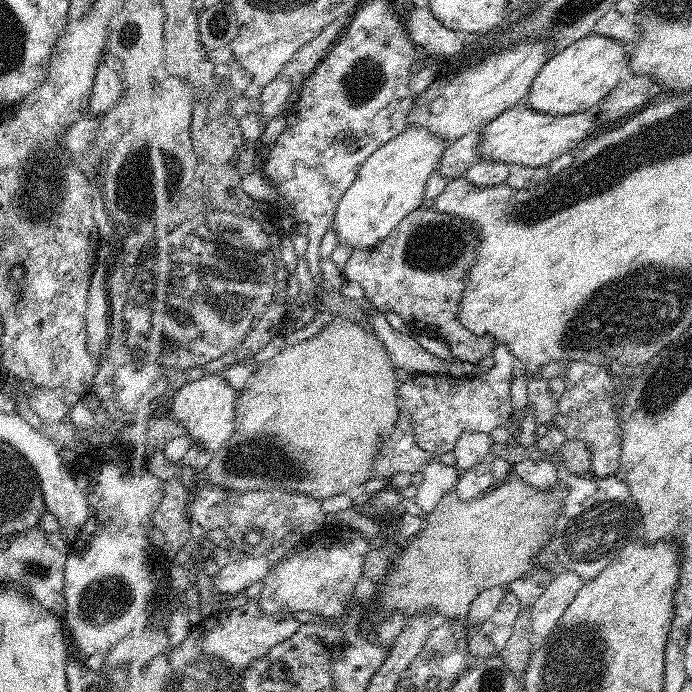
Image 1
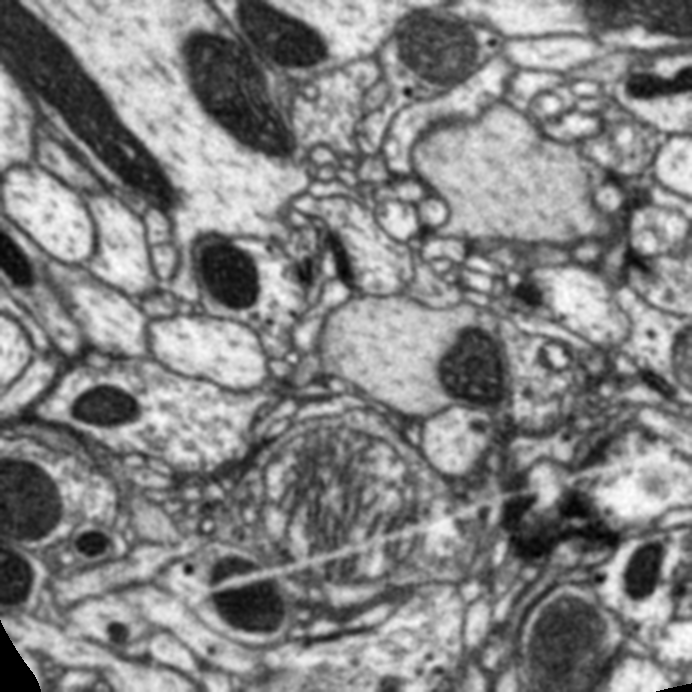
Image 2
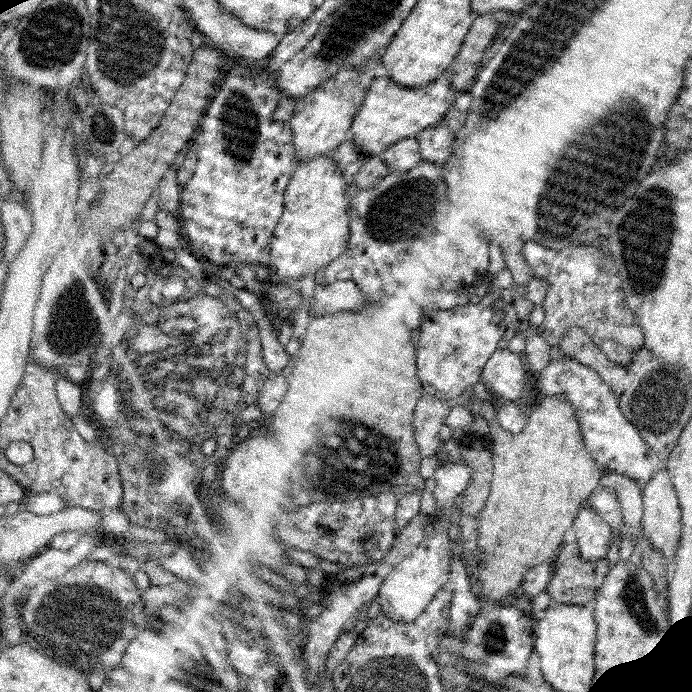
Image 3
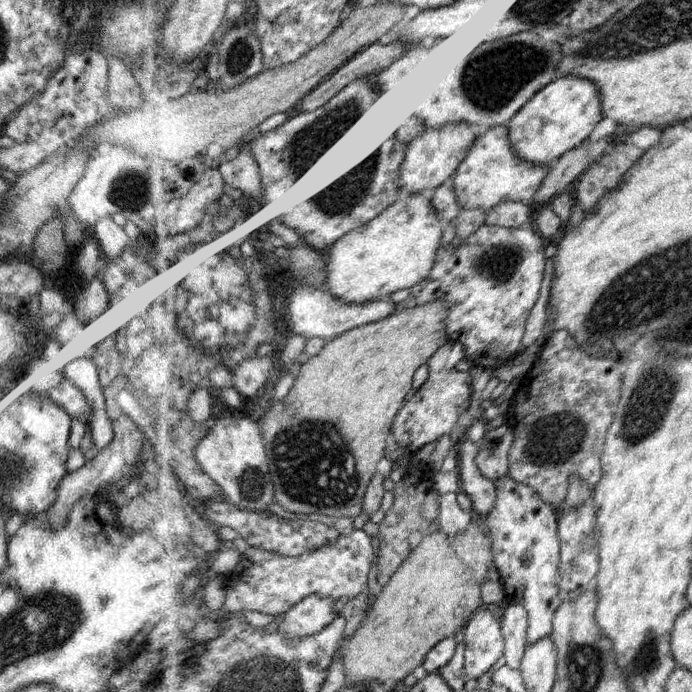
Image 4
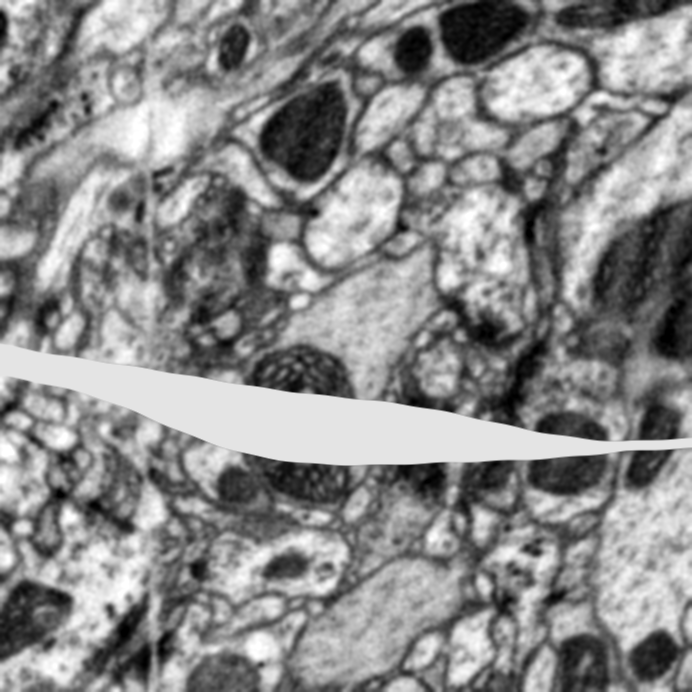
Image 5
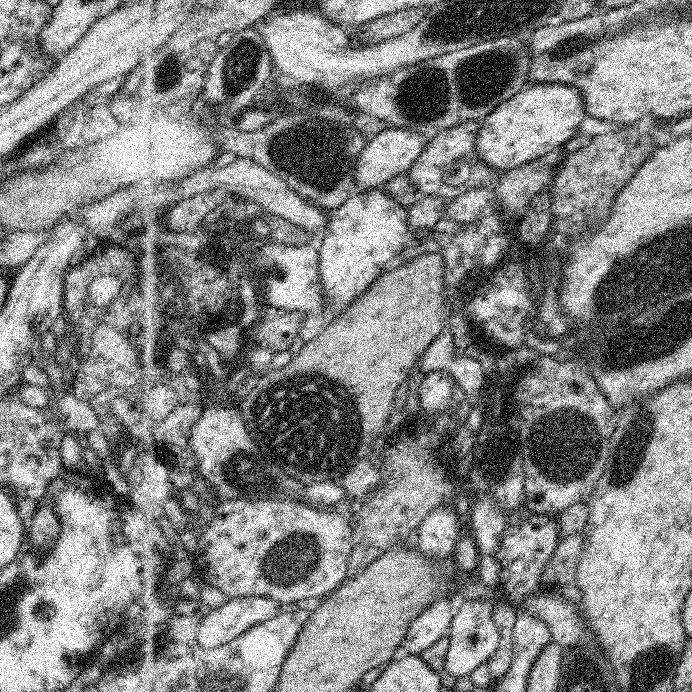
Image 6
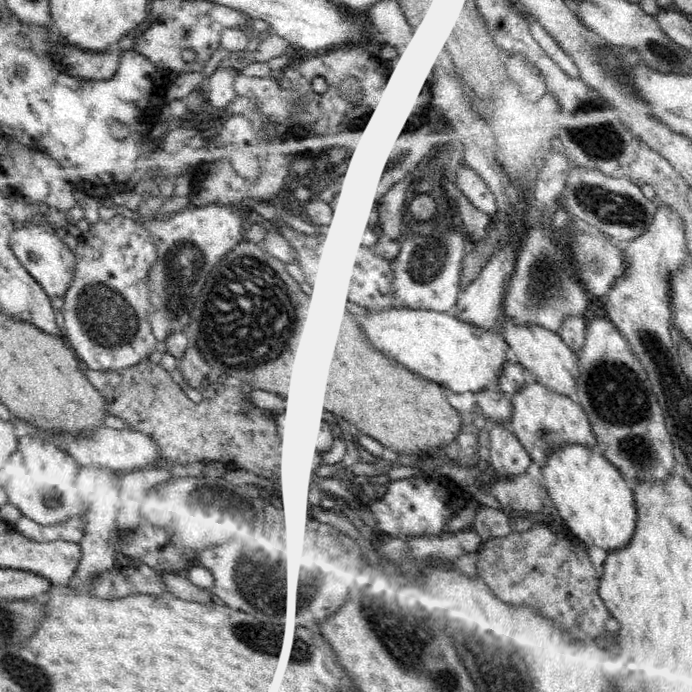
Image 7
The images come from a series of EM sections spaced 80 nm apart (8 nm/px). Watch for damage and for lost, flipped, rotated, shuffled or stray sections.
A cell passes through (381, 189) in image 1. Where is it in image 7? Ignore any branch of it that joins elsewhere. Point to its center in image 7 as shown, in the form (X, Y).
(438, 348)

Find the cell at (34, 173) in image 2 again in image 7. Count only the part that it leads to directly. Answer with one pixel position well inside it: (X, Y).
(599, 511)

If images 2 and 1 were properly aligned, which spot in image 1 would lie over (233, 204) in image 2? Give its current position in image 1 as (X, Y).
(518, 266)

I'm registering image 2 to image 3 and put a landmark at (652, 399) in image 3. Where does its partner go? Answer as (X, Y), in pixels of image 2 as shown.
(434, 58)

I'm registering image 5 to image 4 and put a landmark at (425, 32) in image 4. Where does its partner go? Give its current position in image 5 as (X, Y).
(415, 0)

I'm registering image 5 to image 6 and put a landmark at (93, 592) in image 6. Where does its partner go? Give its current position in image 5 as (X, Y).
(99, 601)

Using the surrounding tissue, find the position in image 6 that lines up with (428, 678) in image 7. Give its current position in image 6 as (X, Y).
(677, 326)

